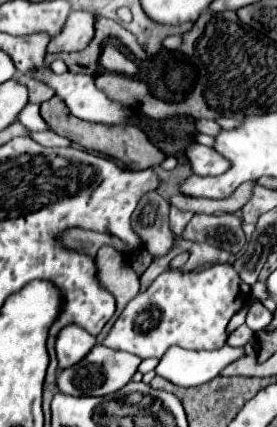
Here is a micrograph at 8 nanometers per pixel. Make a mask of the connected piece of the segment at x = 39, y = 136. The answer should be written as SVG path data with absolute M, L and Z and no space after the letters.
M31 133L31 139L35 139L39 145L45 147L71 147L73 143L57 133Z

